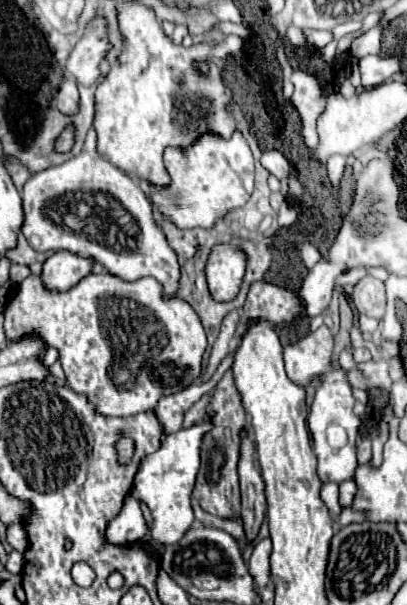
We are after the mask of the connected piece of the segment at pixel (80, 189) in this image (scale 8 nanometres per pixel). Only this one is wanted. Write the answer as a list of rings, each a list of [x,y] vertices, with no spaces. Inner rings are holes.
[[[89,129],[85,145],[79,155],[71,157],[61,165],[53,165],[41,173],[35,173],[23,187],[23,235],[35,251],[71,251],[75,255],[87,257],[101,263],[107,273],[123,279],[135,281],[141,277],[153,277],[163,285],[163,297],[171,299],[179,291],[179,259],[171,243],[167,241],[161,225],[155,221],[153,203],[143,193],[139,183],[133,183],[129,175],[115,169],[107,159],[99,157],[95,149],[95,131]]]

